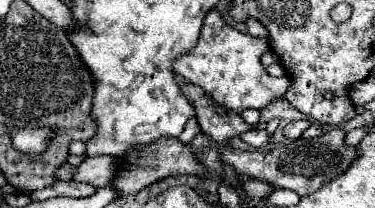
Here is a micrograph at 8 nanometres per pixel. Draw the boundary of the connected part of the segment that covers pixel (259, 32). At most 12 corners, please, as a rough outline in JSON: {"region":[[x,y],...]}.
{"region":[[254,18],[246,20],[248,32],[270,42],[268,30]]}

